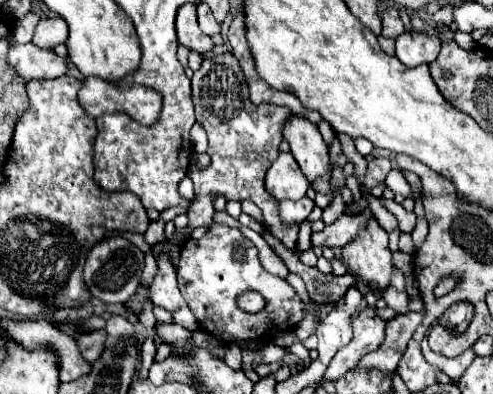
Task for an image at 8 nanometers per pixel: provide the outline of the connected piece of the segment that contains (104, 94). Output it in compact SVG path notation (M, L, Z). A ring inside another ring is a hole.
M83 78L77 94L81 108L97 118L107 112L127 112L137 122L149 126L161 112L161 96L147 86L131 86L127 90L113 86L101 78Z

